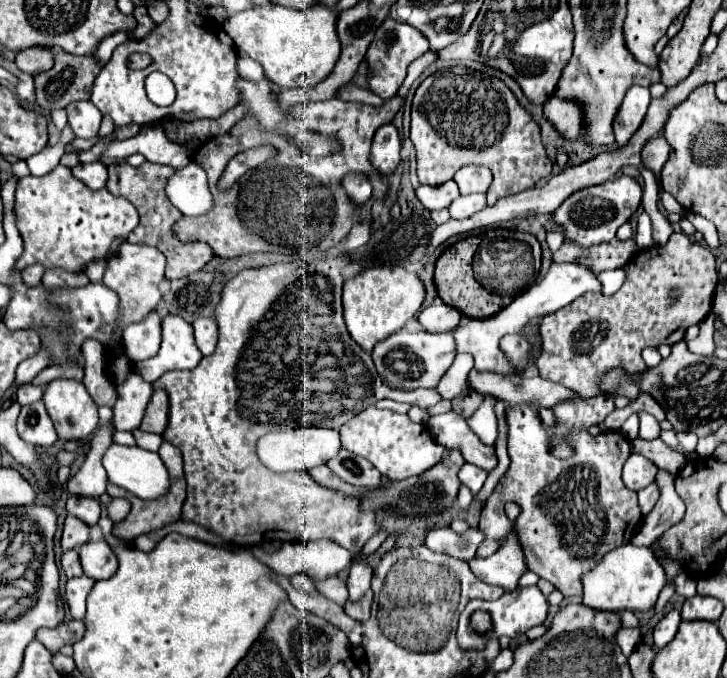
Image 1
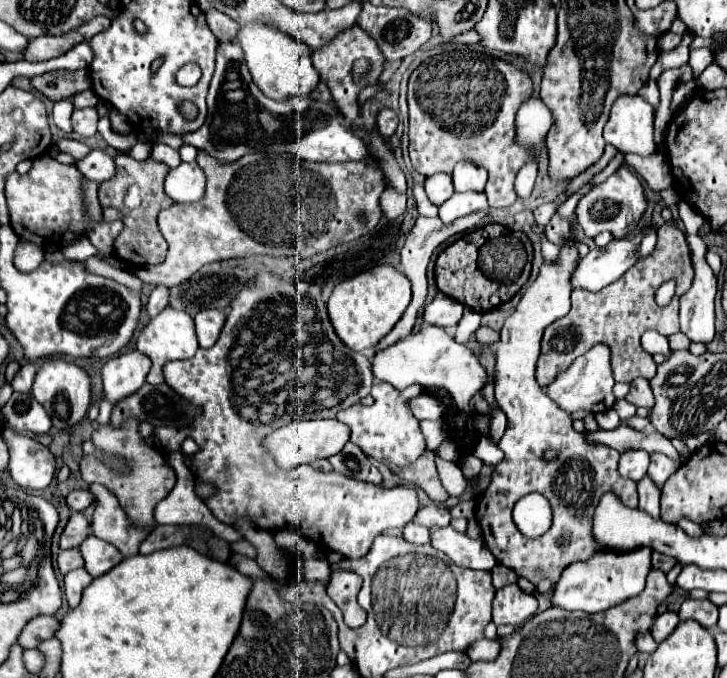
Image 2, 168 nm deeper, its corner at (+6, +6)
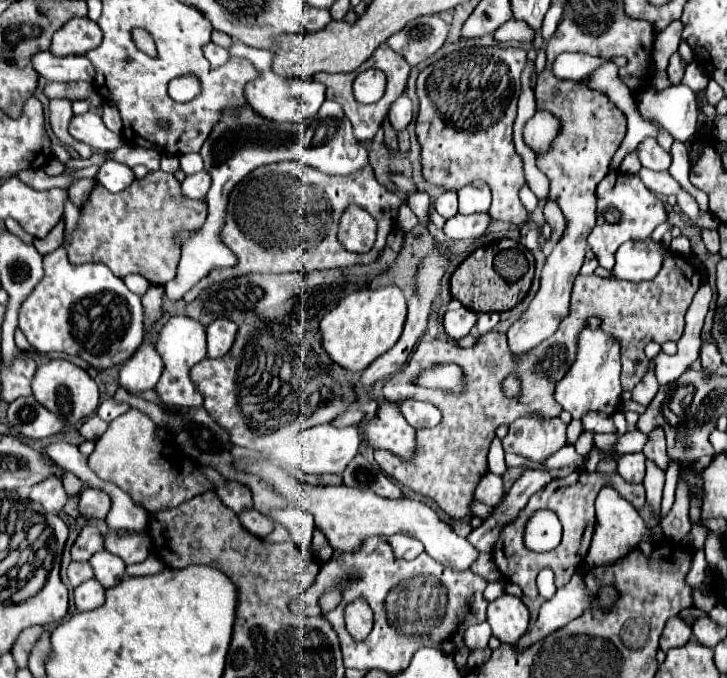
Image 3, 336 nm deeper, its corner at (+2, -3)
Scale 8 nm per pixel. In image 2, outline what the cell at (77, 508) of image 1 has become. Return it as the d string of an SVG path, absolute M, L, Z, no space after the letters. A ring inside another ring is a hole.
M78 489L78 491L72 491L68 497L66 497L66 503L72 511L84 511L88 505L94 503L94 493L88 491L88 489Z

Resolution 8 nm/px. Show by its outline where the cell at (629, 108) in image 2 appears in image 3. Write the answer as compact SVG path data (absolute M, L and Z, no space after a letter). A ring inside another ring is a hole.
M646 138L646 140L642 140L638 146L636 146L636 150L634 150L634 154L640 158L640 162L642 162L642 166L644 168L650 168L650 170L668 170L668 166L670 166L670 154L656 142L656 138Z

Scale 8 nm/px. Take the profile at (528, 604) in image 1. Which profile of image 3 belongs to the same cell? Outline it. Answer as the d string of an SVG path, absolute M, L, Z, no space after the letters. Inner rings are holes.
M502 594L488 606L488 624L492 626L492 634L500 642L518 642L530 624L530 612L526 604L512 596Z

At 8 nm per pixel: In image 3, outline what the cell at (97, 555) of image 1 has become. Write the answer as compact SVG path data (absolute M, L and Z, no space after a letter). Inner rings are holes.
M100 550L96 552L90 560L90 566L94 570L94 578L104 586L104 588L112 588L114 584L118 584L124 574L126 574L126 564L122 562L122 558L106 552L106 550Z

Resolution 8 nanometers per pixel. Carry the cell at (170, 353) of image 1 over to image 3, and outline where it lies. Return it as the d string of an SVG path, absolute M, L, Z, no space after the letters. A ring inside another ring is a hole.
M172 316L160 330L156 342L156 352L164 360L164 372L154 388L158 398L168 406L202 406L202 394L194 388L188 372L190 368L206 358L206 328L186 316Z

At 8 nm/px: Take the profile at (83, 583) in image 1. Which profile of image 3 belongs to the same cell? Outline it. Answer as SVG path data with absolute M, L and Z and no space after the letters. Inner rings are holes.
M94 578L82 582L78 588L74 588L74 602L80 612L98 608L102 600L104 600L104 588Z

